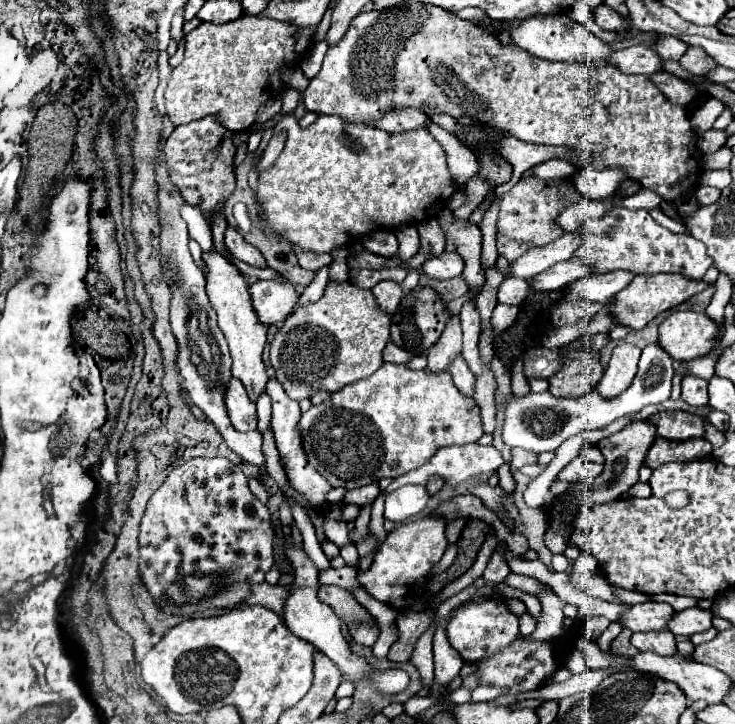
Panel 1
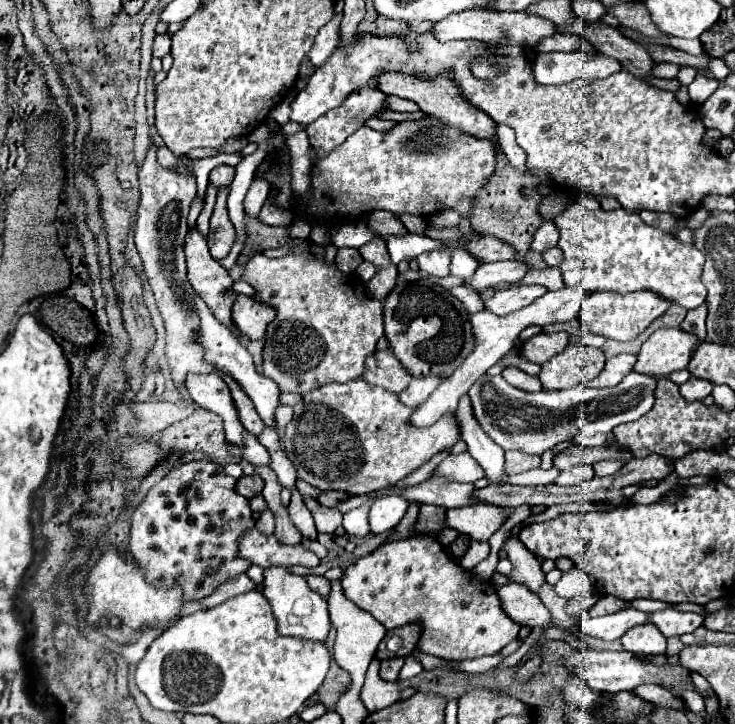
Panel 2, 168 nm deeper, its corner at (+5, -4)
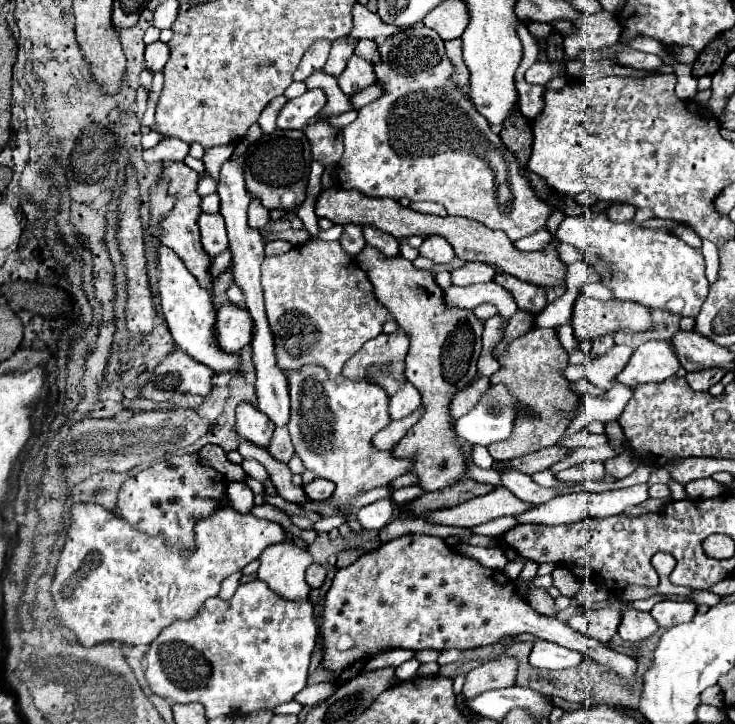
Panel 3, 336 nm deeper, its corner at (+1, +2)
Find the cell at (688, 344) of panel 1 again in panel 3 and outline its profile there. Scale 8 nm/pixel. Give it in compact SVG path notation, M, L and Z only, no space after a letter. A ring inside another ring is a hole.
M649 340L633 352L629 364L617 374L617 382L625 386L663 382L673 376L679 366L681 364L669 340Z

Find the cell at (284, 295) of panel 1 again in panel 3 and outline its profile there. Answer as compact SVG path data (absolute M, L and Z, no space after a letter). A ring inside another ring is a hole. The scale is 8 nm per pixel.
M223 304L215 320L215 342L223 352L239 352L253 336L253 320L245 308Z

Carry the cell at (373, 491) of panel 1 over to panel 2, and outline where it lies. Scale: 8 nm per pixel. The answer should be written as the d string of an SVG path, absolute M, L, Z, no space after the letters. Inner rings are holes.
M321 492L321 496L317 498L323 506L339 506L339 502L343 502L345 498L349 498L349 494L345 492Z

